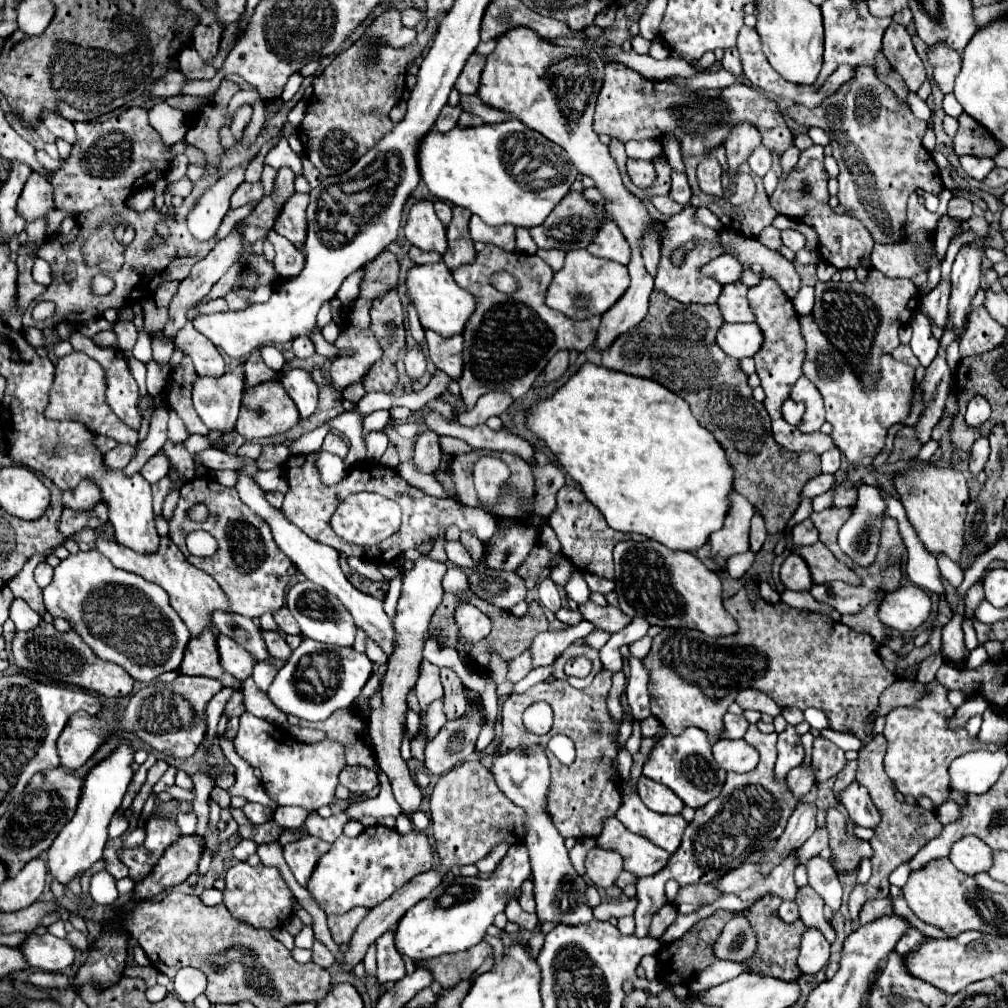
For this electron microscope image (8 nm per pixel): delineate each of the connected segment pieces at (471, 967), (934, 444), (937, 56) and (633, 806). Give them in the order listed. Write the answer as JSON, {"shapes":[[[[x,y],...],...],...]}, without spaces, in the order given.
{"shapes":[[[[483,940],[477,946],[469,948],[465,954],[457,954],[457,956],[441,956],[441,958],[429,958],[429,962],[415,962],[415,966],[427,968],[433,978],[439,984],[453,986],[463,978],[469,978],[483,962],[485,958],[493,952],[493,948]]],[[[928,441],[926,444],[924,444],[917,456],[917,460],[920,462],[929,462],[932,455],[935,453],[935,451],[938,449],[939,444],[937,441]]],[[[939,42],[937,46],[927,48],[927,62],[933,66],[933,82],[943,94],[951,94],[955,76],[961,68],[961,54],[957,54],[957,50],[949,50],[945,42]]],[[[631,778],[623,782],[623,798],[621,806],[617,810],[617,820],[621,820],[631,832],[651,840],[653,844],[661,846],[667,852],[675,852],[679,848],[683,830],[687,822],[683,820],[681,814],[653,814],[649,810],[637,790],[631,786]]]]}

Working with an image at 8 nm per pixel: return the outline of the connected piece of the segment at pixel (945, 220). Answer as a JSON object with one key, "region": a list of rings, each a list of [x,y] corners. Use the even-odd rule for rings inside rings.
{"region":[[[943,215],[938,221],[938,230],[935,235],[935,249],[941,260],[944,259],[948,249],[948,245],[954,233],[961,228],[961,223],[951,219],[947,215]]]}

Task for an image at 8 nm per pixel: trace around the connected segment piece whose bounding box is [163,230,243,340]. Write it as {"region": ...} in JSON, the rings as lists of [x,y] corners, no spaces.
{"region":[[[233,230],[227,238],[223,238],[205,258],[201,258],[193,268],[191,268],[191,274],[179,284],[179,288],[177,288],[177,294],[173,296],[173,300],[171,300],[171,304],[169,304],[169,322],[165,324],[165,328],[163,328],[163,336],[167,338],[167,340],[173,340],[175,338],[175,334],[187,324],[187,312],[189,312],[189,308],[193,308],[197,302],[201,302],[207,294],[209,294],[209,290],[213,288],[213,284],[227,272],[227,268],[241,256],[241,236]]]}

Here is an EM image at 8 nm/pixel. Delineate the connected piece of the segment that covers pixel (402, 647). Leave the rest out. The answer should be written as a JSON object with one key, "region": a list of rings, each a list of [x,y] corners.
{"region":[[[421,558],[415,562],[413,570],[407,570],[403,576],[403,588],[401,596],[397,602],[397,612],[393,618],[393,628],[395,628],[395,646],[393,646],[393,658],[387,662],[387,672],[383,678],[383,708],[371,712],[371,722],[369,722],[369,734],[375,744],[375,754],[379,758],[381,770],[387,774],[393,794],[397,804],[401,806],[403,814],[413,814],[419,810],[421,804],[421,788],[413,780],[407,762],[399,754],[401,746],[401,736],[403,736],[403,724],[405,724],[405,710],[407,710],[407,692],[409,688],[415,686],[417,682],[417,666],[423,660],[423,644],[425,644],[425,634],[429,632],[429,622],[437,606],[441,604],[443,598],[443,588],[441,580],[445,574],[445,564]]]}

